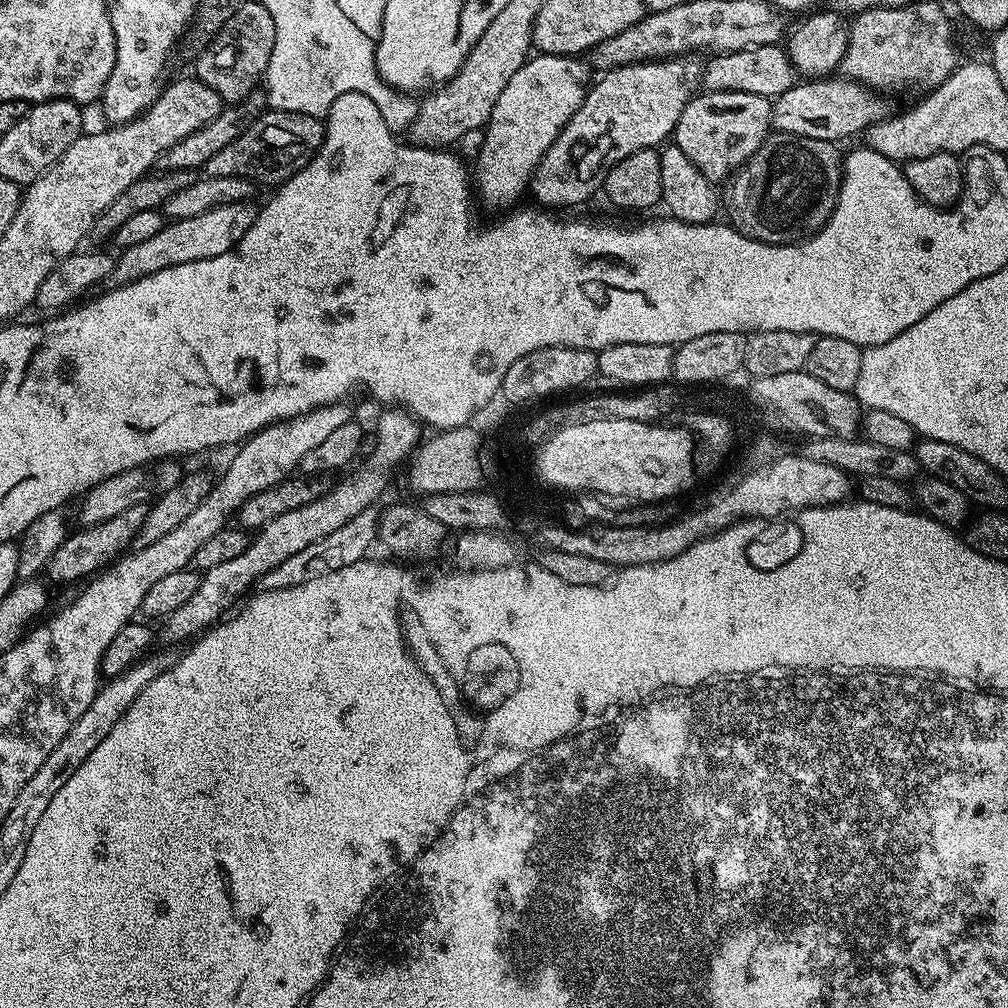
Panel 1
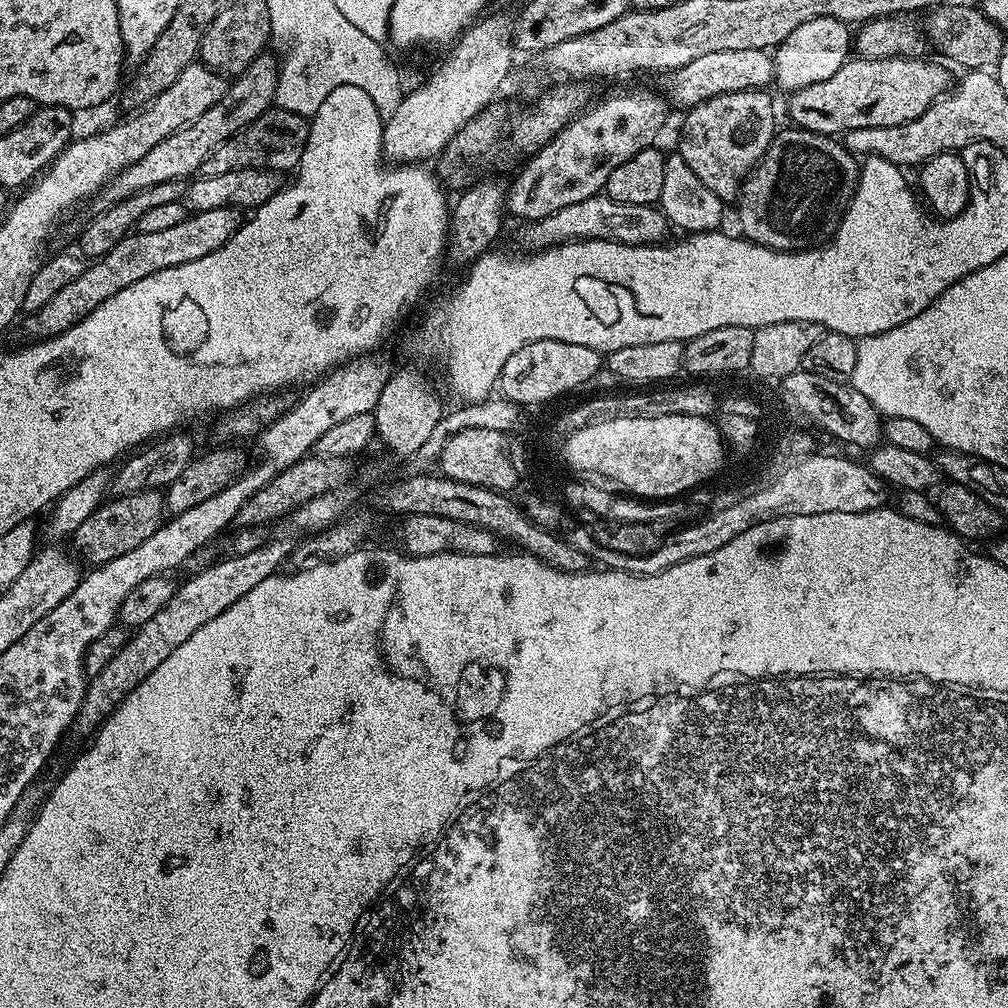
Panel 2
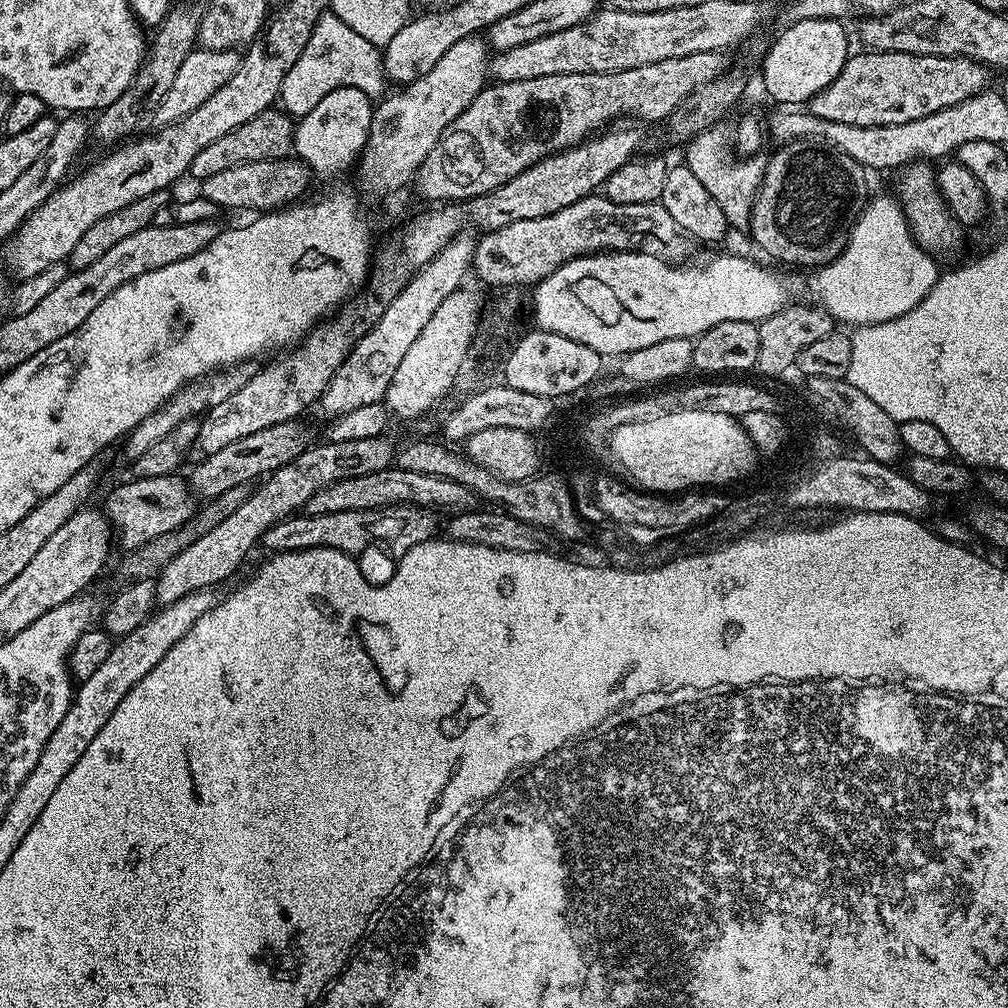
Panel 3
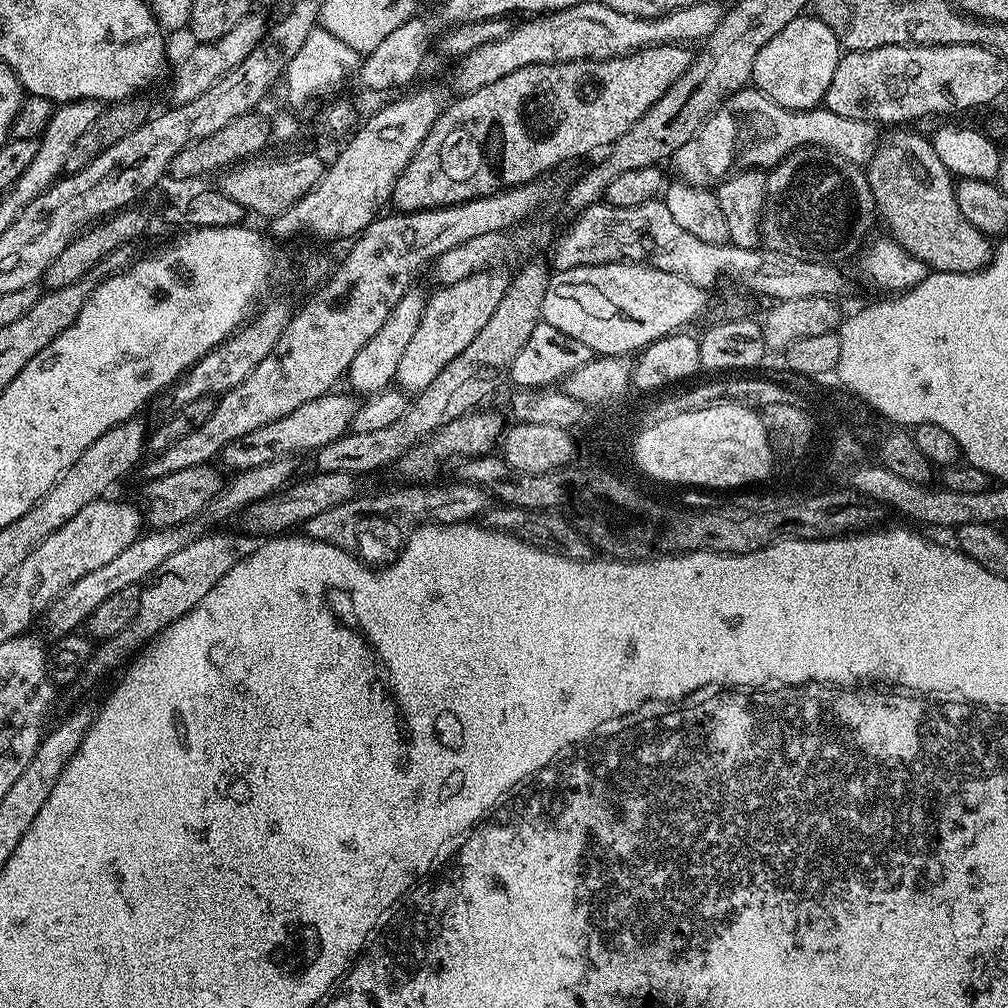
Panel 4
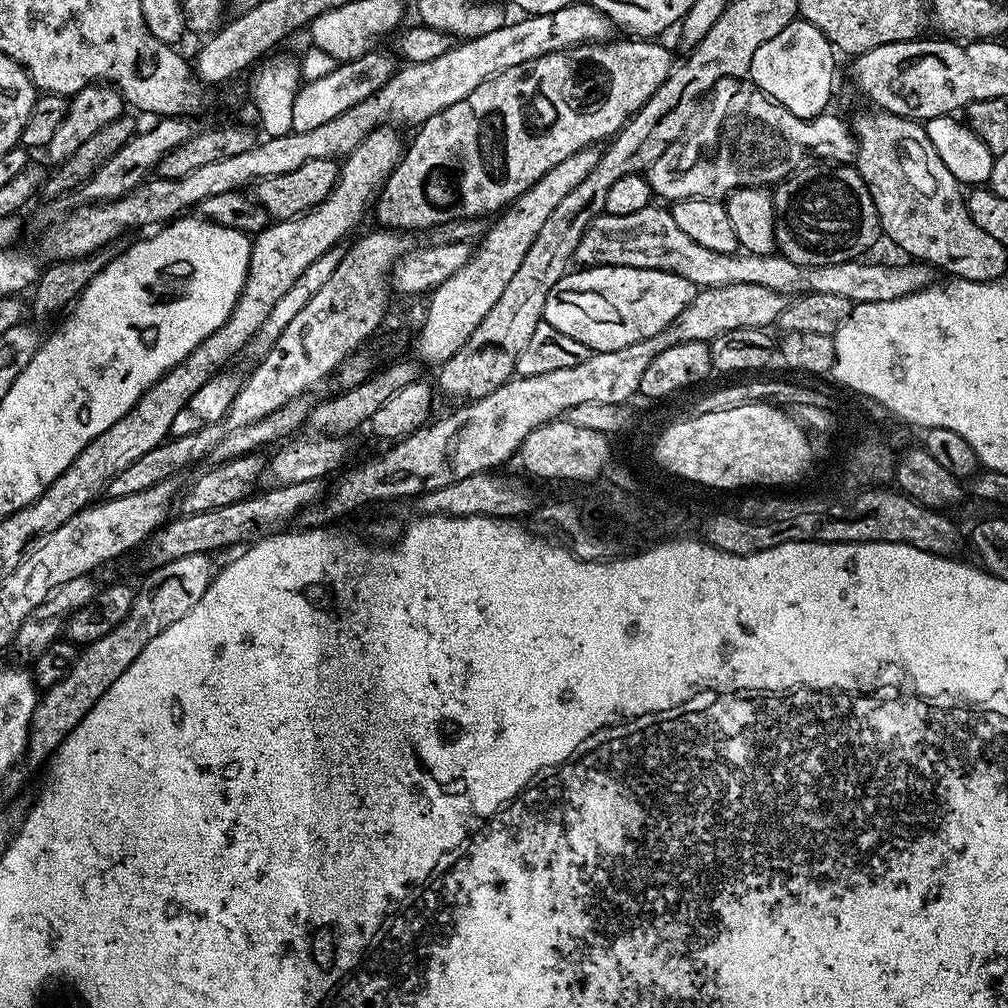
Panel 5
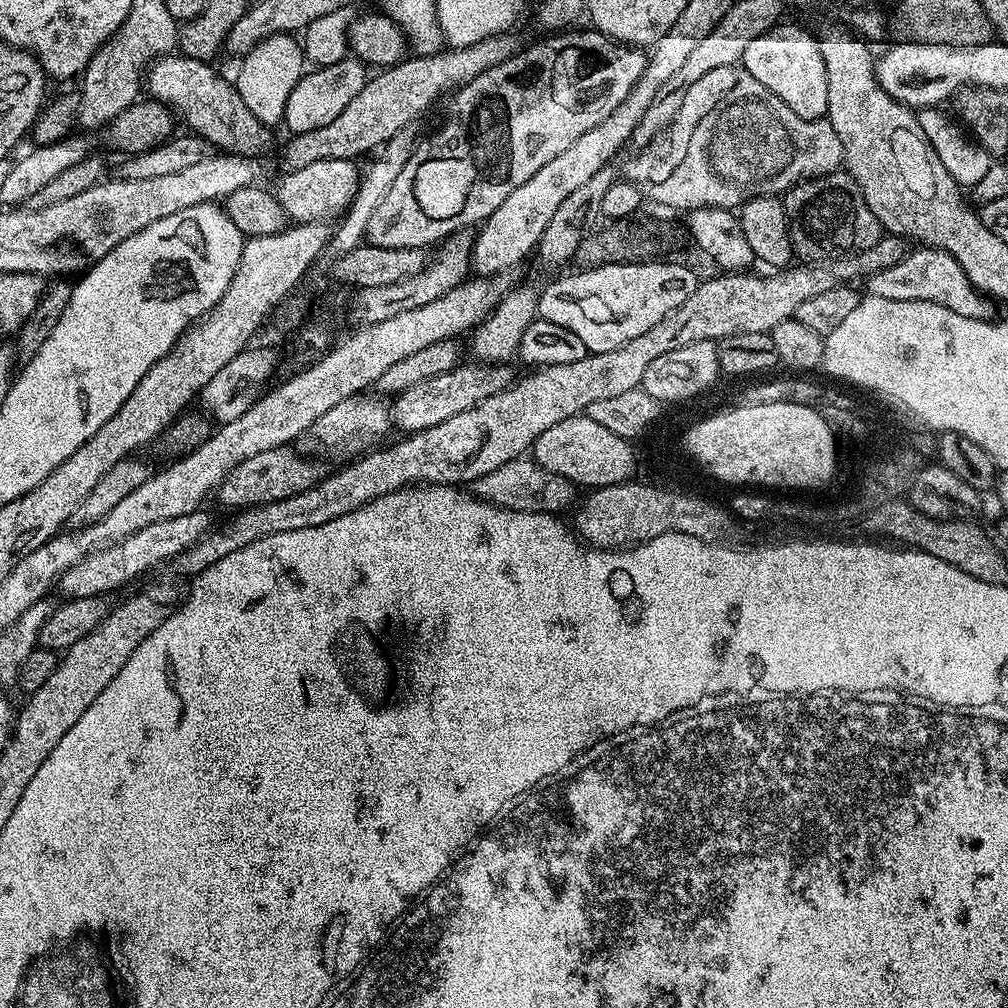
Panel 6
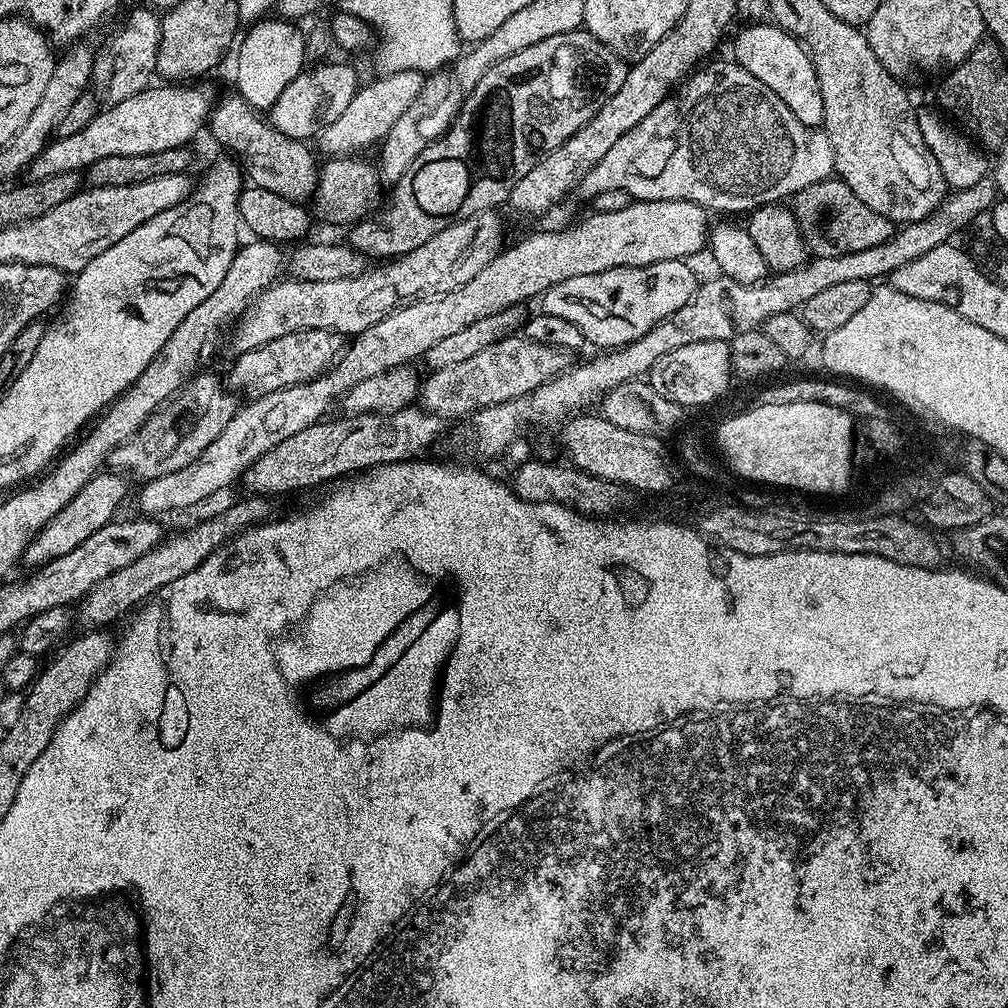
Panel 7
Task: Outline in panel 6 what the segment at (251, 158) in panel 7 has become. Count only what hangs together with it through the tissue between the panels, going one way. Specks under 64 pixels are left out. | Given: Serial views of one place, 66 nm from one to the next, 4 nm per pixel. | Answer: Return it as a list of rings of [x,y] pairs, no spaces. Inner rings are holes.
[[[169,54],[159,57],[147,69],[146,92],[151,99],[167,104],[173,113],[184,115],[191,131],[206,138],[209,145],[224,154],[256,158],[256,155],[272,140],[270,128],[254,116],[242,102],[235,83],[219,76],[211,63],[195,60],[193,56]]]

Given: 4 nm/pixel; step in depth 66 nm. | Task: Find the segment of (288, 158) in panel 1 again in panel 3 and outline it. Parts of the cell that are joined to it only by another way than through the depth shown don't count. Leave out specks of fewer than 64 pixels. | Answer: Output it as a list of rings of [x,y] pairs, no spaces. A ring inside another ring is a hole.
[[[270,107],[262,114],[250,118],[250,122],[242,122],[242,126],[230,130],[230,134],[222,134],[222,138],[210,142],[210,146],[206,146],[194,157],[194,162],[190,162],[188,176],[194,178],[193,181],[199,182],[211,178],[213,174],[218,174],[222,170],[230,170],[230,166],[291,157],[294,152],[292,147],[294,133],[296,133],[296,125],[293,117],[279,107]]]

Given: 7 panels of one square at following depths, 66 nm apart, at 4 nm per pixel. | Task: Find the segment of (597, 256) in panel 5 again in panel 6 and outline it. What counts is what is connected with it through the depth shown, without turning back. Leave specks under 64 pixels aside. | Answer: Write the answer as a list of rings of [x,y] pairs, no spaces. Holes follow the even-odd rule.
[[[927,246],[913,247],[904,255],[902,262],[878,270],[866,278],[867,295],[878,298],[890,298],[894,302],[934,302],[938,306],[946,306],[946,310],[954,310],[954,314],[962,314],[962,318],[975,320],[992,320],[993,301],[977,290],[966,276],[966,270],[954,262],[950,254],[941,248]]]

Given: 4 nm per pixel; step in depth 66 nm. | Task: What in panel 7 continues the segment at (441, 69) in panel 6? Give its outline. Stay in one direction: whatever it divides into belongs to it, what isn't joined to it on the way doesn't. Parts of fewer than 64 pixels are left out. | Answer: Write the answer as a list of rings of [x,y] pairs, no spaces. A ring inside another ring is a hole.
[[[422,72],[392,73],[381,75],[373,84],[357,87],[354,98],[350,98],[350,106],[330,126],[320,132],[318,143],[319,151],[328,158],[352,158],[363,148],[371,144],[379,145],[384,137],[390,133],[391,128],[407,112],[407,108],[419,96],[426,76]]]

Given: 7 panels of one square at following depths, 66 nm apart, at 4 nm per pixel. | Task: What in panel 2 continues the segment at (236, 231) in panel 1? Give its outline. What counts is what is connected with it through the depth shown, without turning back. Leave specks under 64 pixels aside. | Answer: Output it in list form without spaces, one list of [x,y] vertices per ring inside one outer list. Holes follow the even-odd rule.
[[[223,208],[222,210],[202,210],[193,212],[178,226],[170,226],[167,230],[142,234],[133,231],[124,236],[110,254],[99,257],[93,266],[85,270],[70,286],[58,290],[42,310],[31,313],[24,324],[24,332],[28,338],[37,341],[46,340],[49,336],[57,336],[70,326],[82,322],[86,314],[98,310],[106,298],[114,298],[118,290],[126,290],[126,286],[134,286],[134,282],[142,282],[142,278],[150,278],[150,274],[158,274],[158,270],[170,270],[174,266],[186,266],[186,262],[198,262],[198,258],[206,258],[206,254],[214,254],[226,242],[230,242],[233,234],[240,229],[242,212],[239,208]],[[241,216],[241,217],[240,217]]]

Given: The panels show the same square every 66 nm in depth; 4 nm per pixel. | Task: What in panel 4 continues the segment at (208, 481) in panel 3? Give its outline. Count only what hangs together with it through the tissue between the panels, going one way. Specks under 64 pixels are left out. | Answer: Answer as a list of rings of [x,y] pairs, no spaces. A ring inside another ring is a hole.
[[[333,390],[310,402],[302,402],[302,406],[298,406],[298,410],[290,410],[286,418],[258,426],[258,430],[250,430],[250,434],[242,434],[242,438],[234,438],[230,446],[220,451],[219,463],[225,469],[232,468],[233,473],[245,472],[254,466],[266,466],[266,462],[295,457],[295,452],[315,453],[316,449],[324,448],[330,442],[348,435],[361,401],[347,391],[340,391]]]

